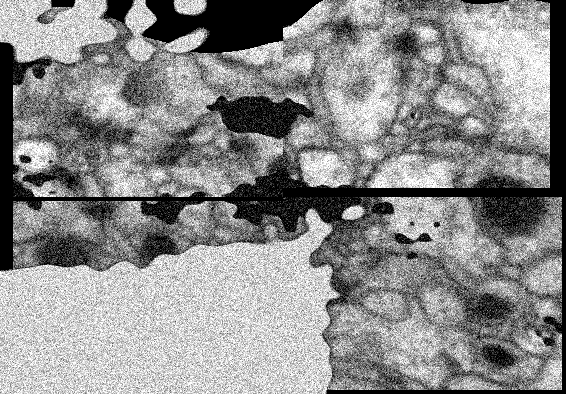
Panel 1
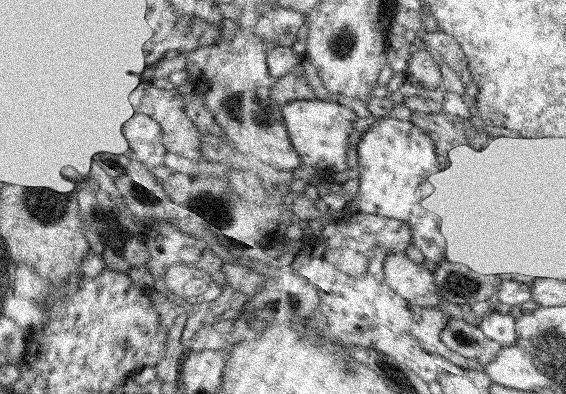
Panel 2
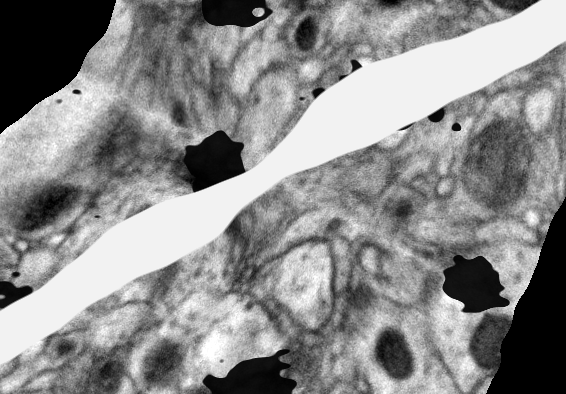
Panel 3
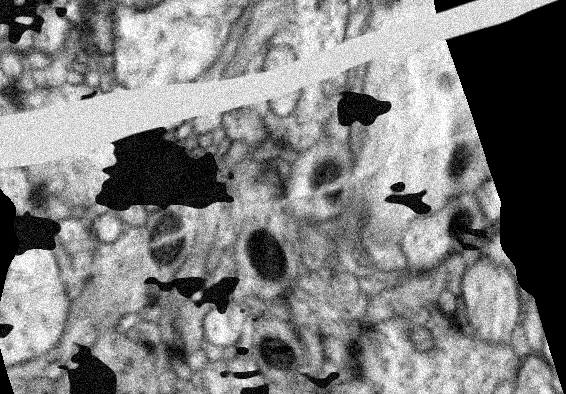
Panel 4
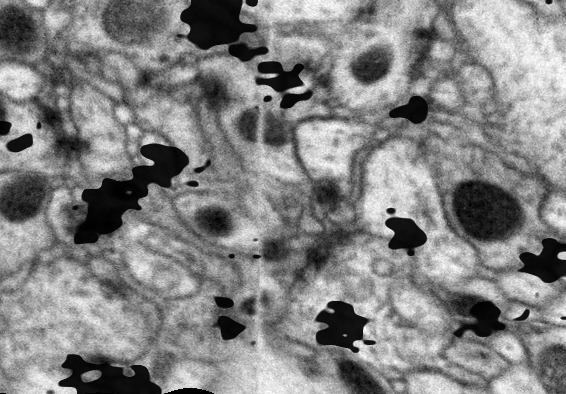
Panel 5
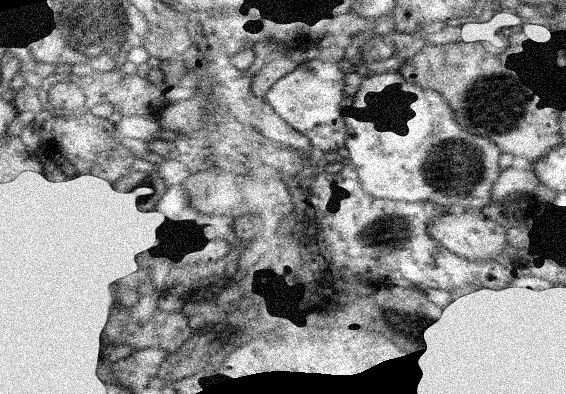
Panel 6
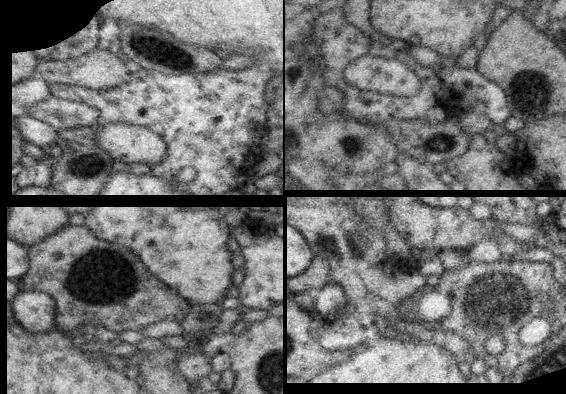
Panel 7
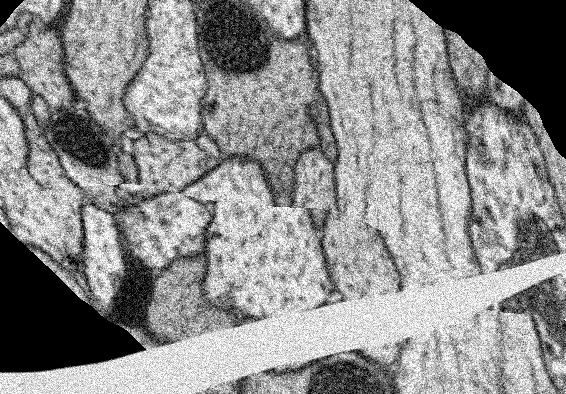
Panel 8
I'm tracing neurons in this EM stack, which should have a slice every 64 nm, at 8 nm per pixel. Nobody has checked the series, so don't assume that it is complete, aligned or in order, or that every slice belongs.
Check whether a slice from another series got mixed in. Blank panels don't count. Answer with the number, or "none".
8

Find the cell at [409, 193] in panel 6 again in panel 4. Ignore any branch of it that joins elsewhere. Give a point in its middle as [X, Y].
[165, 43]

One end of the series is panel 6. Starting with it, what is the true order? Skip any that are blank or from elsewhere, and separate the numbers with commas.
6, 3, 7, 5, 2, 1, 4

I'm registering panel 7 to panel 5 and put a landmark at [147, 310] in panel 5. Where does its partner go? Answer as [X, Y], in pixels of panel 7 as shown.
[381, 34]

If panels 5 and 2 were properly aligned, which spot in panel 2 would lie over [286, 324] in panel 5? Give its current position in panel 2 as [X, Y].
[316, 323]

